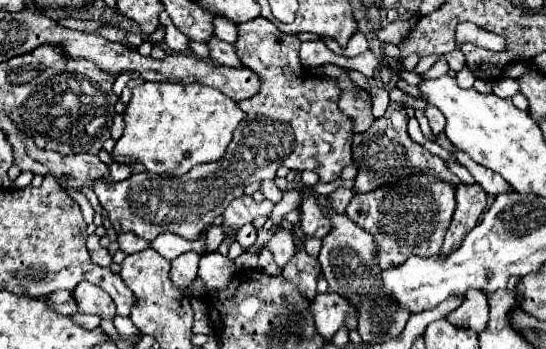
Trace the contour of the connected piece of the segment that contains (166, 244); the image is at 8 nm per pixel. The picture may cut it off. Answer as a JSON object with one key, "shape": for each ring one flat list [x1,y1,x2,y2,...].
{"shape":[[161,233,157,239,151,241,151,248,159,251,161,255,165,255,169,261,175,259,177,253,187,253,187,251,205,253,203,245,205,245,205,237,201,237,197,241,187,241,187,239,181,239,179,235,173,235,173,233]]}

